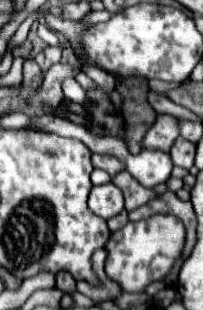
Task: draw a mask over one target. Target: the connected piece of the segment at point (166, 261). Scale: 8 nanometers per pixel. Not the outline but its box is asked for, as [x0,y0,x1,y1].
[105,214,185,293]

